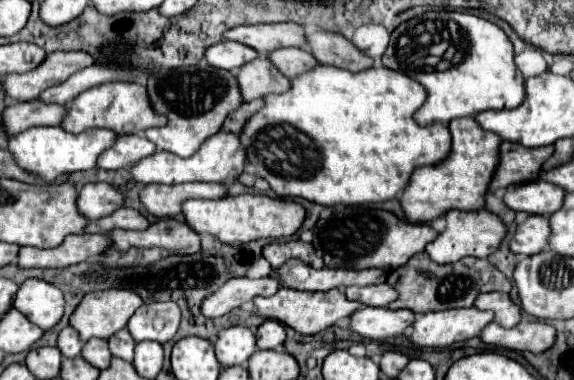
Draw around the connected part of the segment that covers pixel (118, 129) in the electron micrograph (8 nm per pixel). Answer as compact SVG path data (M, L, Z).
M106 82L94 88L84 90L66 104L66 114L60 122L60 128L78 134L88 128L108 128L116 134L142 134L146 128L164 126L166 118L150 110L146 86L136 82Z

